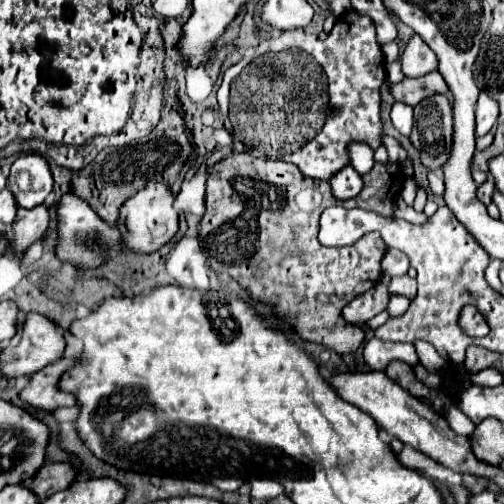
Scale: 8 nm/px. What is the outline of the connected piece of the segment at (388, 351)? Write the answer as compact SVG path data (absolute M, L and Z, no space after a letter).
M372 338L364 346L364 360L372 370L384 370L392 360L404 360L410 366L418 364L418 356L412 344L406 342L384 342L380 338Z

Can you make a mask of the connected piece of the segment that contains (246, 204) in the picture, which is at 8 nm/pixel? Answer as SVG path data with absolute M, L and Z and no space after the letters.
M232 154L220 160L208 174L206 186L206 216L200 222L200 240L214 272L230 274L254 300L272 304L276 314L296 328L296 332L310 342L324 344L336 354L356 354L364 342L364 330L346 322L340 314L342 308L356 296L376 286L382 278L380 260L386 252L382 236L370 232L356 244L346 248L326 248L318 242L318 218L328 206L364 208L386 218L394 218L392 202L402 190L402 170L398 164L376 164L370 174L364 174L364 190L350 200L322 196L322 182L306 178L294 164L280 160L254 158L250 154Z

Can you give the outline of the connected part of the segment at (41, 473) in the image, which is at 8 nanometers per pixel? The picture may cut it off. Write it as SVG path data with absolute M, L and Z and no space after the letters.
M48 462L32 476L28 488L38 500L44 500L50 494L68 488L74 478L76 474L72 474L72 466L68 466L68 462Z

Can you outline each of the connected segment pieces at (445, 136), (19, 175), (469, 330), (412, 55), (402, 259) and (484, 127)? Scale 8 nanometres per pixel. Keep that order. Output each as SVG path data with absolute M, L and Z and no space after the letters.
M434 94L430 100L422 100L414 106L410 142L418 148L420 162L436 174L442 174L442 166L450 158L452 130L452 106L444 94Z
M22 154L10 168L8 190L22 208L40 206L52 192L52 174L44 156Z
M464 306L464 314L460 316L460 326L464 326L466 334L470 336L488 334L488 324L484 322L484 316L474 306Z
M414 34L412 40L408 42L406 50L402 52L404 74L410 78L420 78L436 68L438 68L436 54L430 50L430 46L418 34Z
M392 248L386 252L386 256L382 260L384 274L388 274L388 276L404 276L408 272L408 268L410 268L410 262L402 252L392 250Z
M480 92L478 104L476 104L476 136L488 134L490 128L496 124L498 114L500 114L498 102L486 92Z

